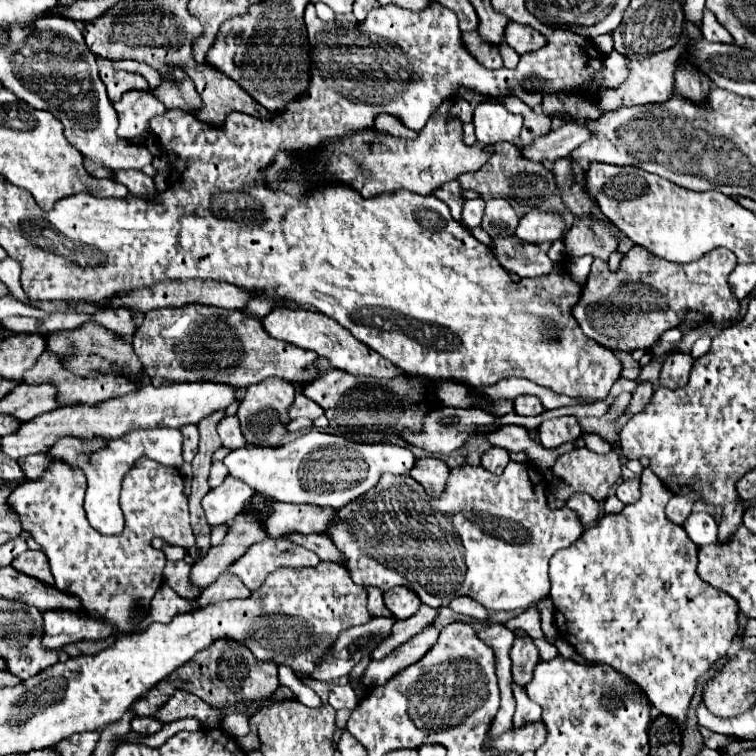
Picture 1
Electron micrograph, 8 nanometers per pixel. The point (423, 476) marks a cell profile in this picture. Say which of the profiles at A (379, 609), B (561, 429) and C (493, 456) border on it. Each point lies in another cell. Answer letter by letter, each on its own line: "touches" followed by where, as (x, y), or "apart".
A: apart
B: apart
C: apart

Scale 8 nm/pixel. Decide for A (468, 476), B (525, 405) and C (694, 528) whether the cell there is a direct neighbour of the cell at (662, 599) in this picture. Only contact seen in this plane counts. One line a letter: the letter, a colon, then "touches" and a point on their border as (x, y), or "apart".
A: touches (551, 558)
B: apart
C: touches (688, 536)

